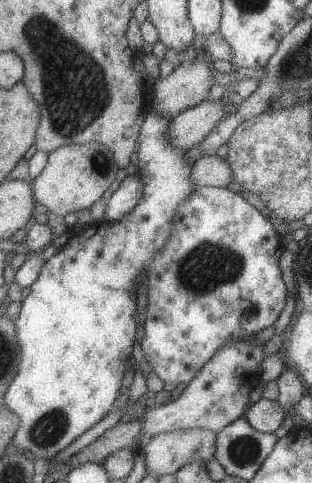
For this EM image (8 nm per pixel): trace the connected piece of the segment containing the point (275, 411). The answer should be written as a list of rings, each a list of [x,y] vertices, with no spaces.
[[[261,398],[249,407],[243,418],[258,432],[273,433],[280,426],[284,412],[278,402]]]

